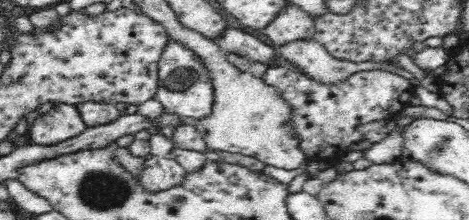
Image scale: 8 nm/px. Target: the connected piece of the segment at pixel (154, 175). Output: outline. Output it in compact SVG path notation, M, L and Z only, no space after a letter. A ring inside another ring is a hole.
M149 155L145 162L146 168L137 183L148 194L180 186L186 180L186 171L174 159Z

